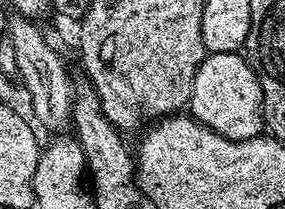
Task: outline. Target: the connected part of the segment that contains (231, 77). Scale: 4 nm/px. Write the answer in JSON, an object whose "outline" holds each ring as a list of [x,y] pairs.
{"outline":[[[208,54],[195,75],[190,114],[199,123],[230,139],[254,139],[264,130],[263,90],[250,62],[242,54]]]}

